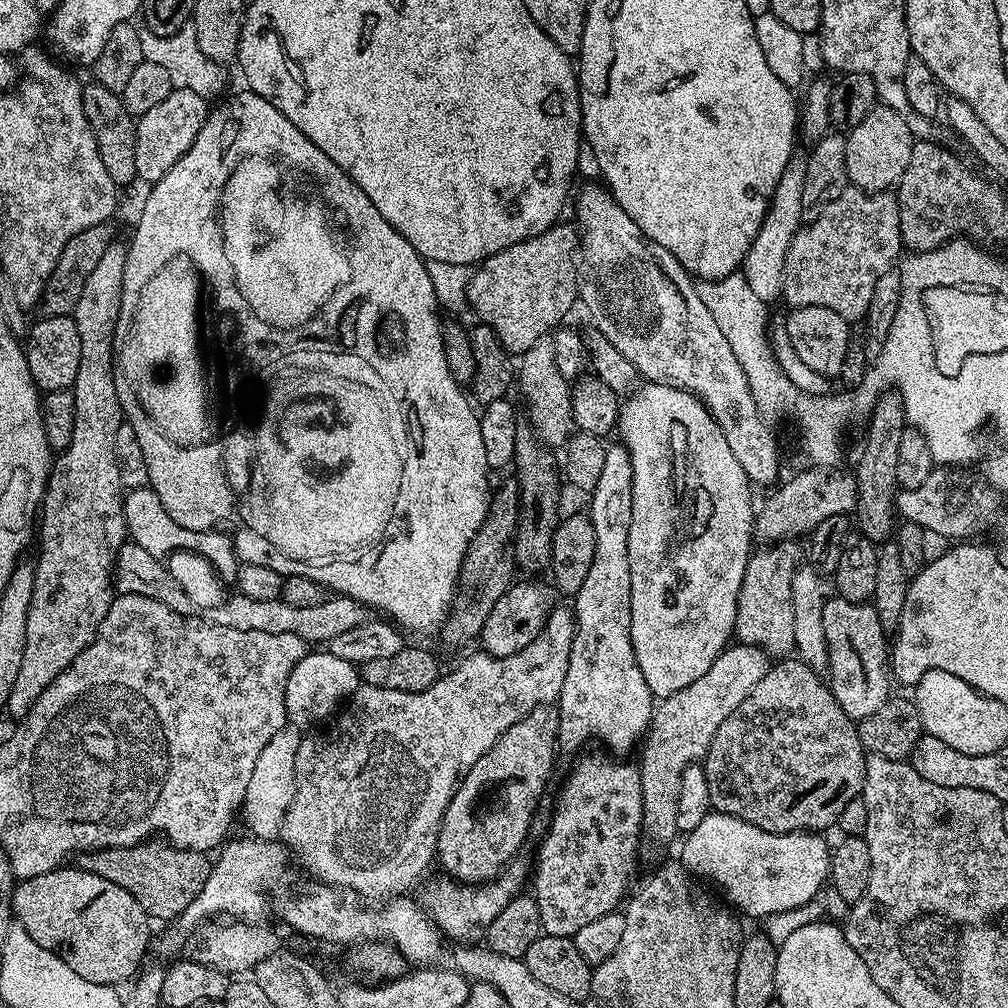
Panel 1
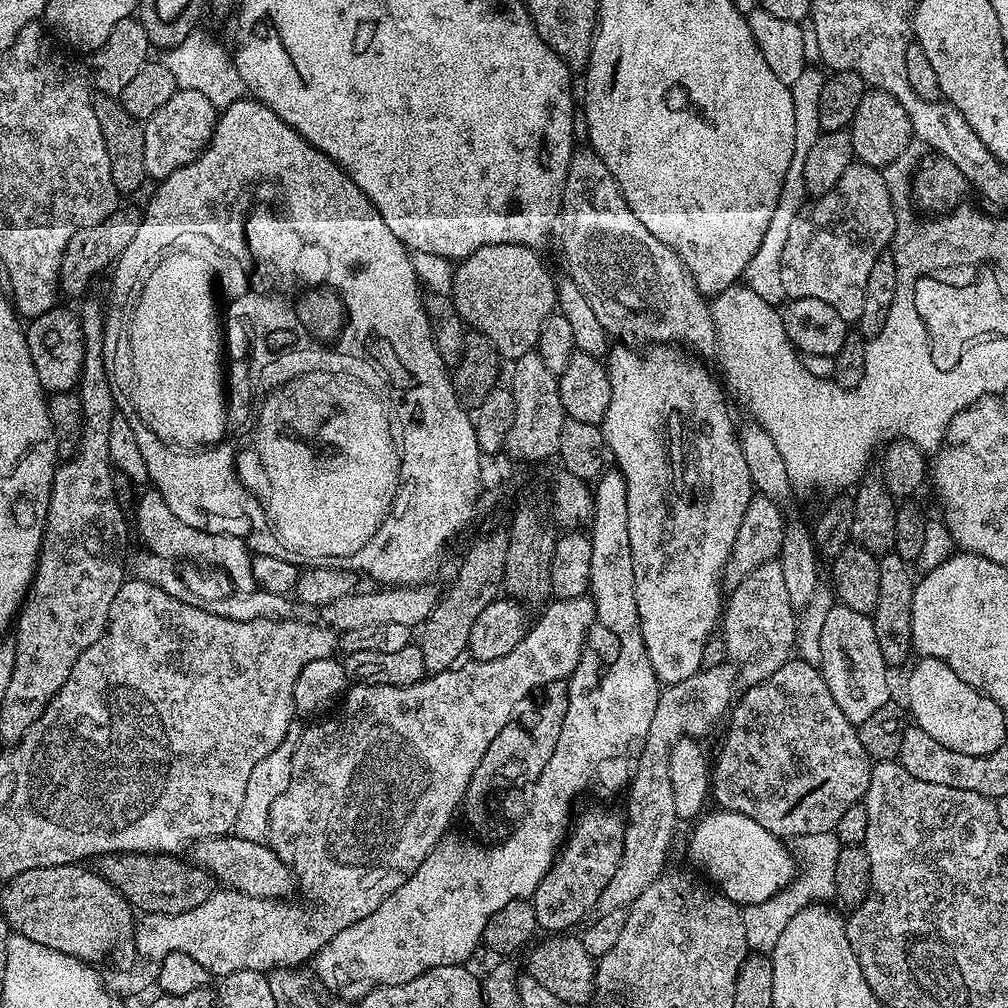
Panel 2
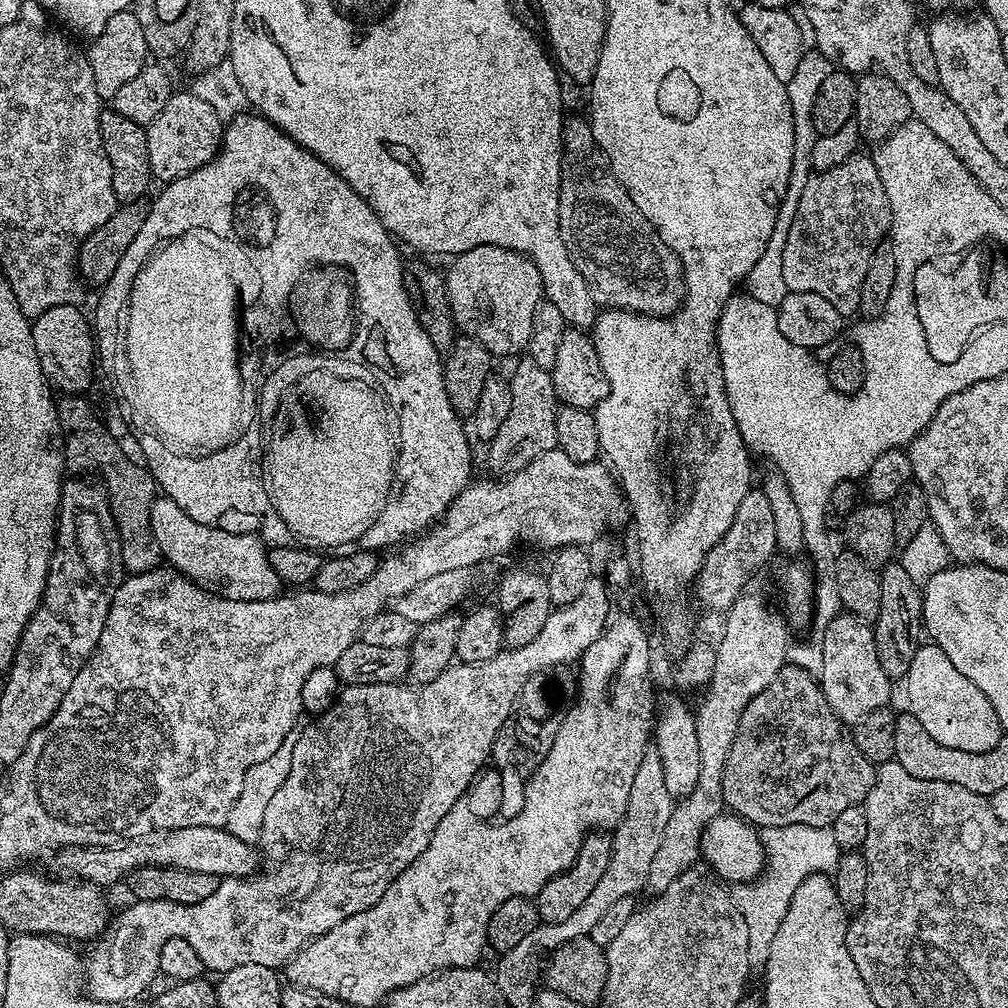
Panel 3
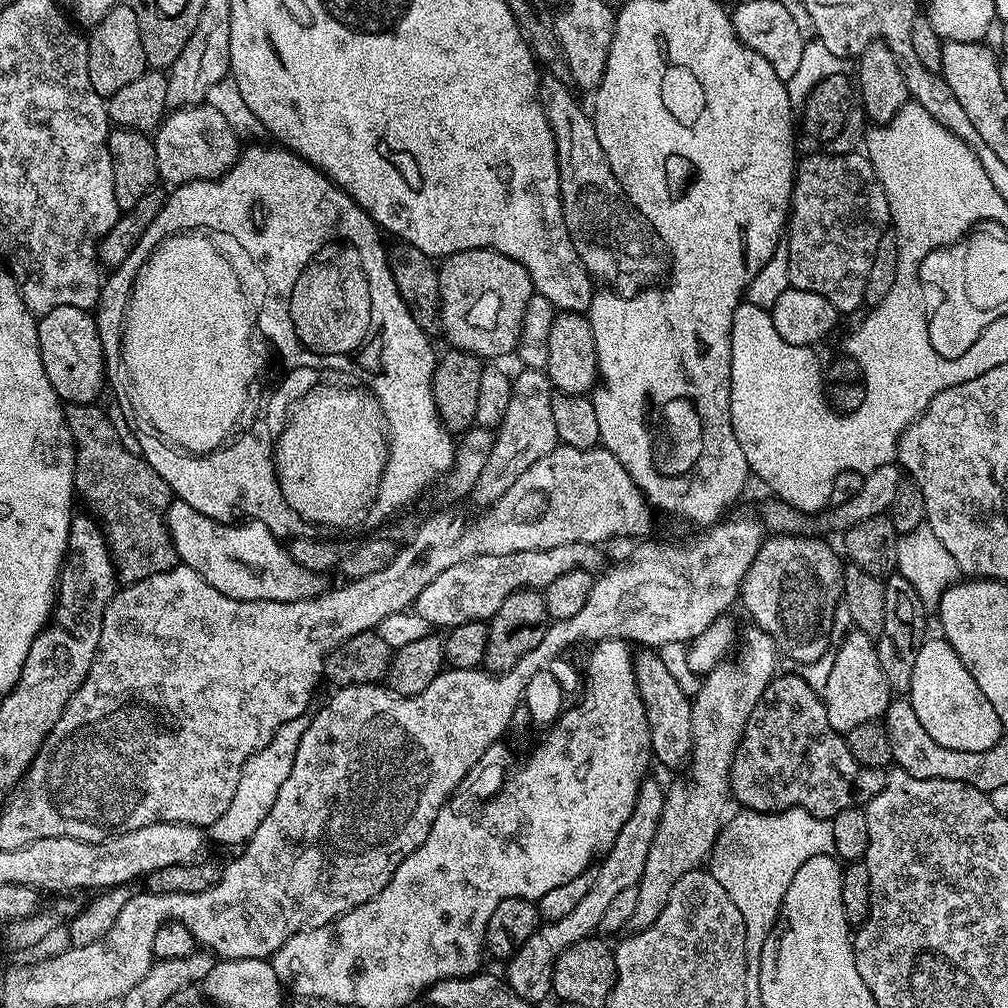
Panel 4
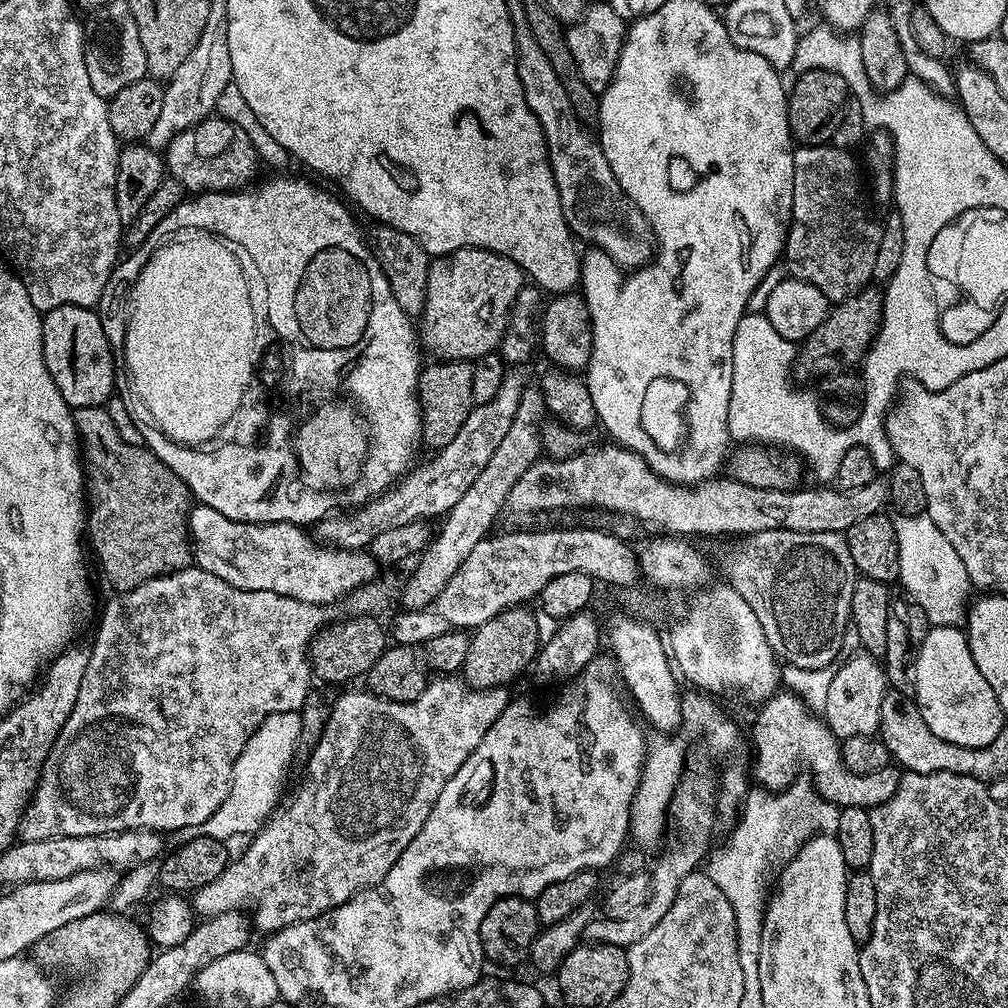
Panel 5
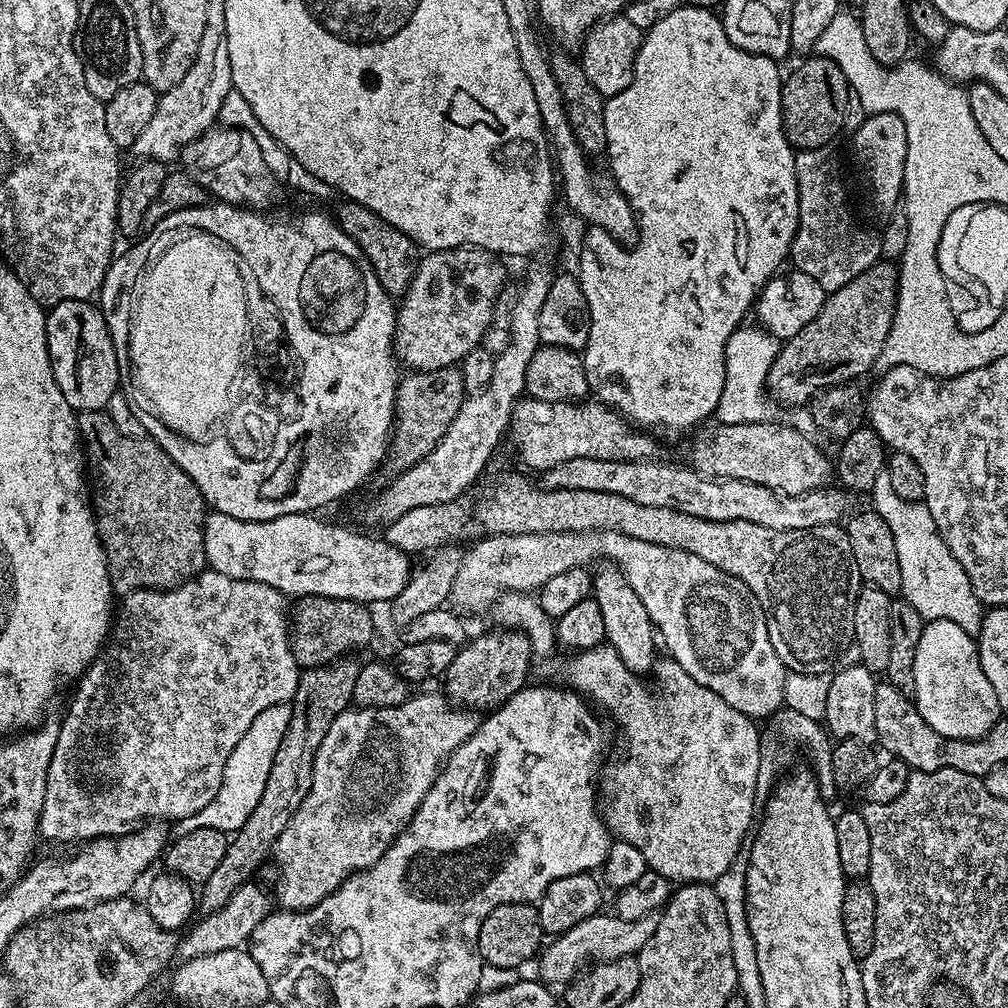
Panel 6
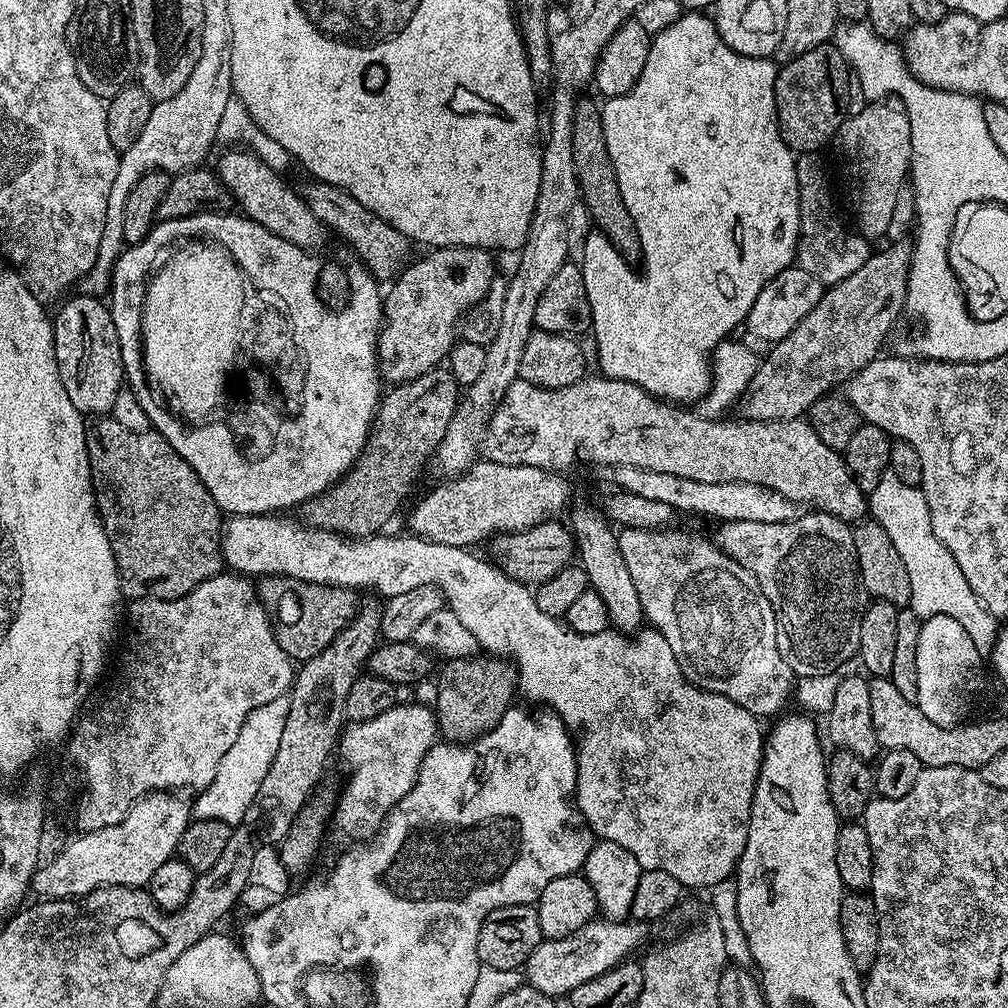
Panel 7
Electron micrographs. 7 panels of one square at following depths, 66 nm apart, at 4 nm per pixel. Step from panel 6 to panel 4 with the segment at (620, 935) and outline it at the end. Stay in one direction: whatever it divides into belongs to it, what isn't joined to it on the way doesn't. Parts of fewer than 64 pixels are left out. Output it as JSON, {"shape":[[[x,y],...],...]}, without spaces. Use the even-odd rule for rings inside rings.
{"shape":[[[750,626],[745,634],[743,631],[735,656],[734,660],[728,658],[713,667],[703,677],[697,696],[693,697],[690,759],[683,773],[685,776],[672,785],[669,783],[664,793],[662,818],[650,854],[646,854],[646,870],[642,870],[638,885],[638,906],[634,906],[630,925],[632,932],[649,928],[658,914],[662,914],[670,890],[674,890],[674,882],[678,882],[682,874],[697,871],[709,859],[725,823],[728,800],[730,804],[732,758],[744,736],[752,710],[778,670],[776,644],[768,632],[757,626]]]}

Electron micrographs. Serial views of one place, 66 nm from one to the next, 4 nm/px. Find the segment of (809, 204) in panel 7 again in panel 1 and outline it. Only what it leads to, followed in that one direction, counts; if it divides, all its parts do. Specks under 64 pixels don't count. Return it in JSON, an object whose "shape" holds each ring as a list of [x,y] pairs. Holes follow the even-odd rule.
{"shape":[[[848,186],[824,207],[818,218],[812,223],[805,223],[794,234],[793,241],[786,251],[783,303],[788,303],[789,309],[826,306],[842,314],[844,320],[863,321],[878,278],[892,270],[901,256],[899,200],[891,191],[864,192],[861,188]]]}

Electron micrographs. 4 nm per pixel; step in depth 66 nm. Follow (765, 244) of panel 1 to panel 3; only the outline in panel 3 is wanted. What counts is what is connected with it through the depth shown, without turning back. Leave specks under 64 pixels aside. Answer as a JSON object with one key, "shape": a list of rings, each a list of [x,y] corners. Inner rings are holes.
{"shape":[[[790,104],[791,114],[789,119],[794,122],[794,158],[789,160],[791,166],[790,179],[787,182],[787,190],[778,210],[778,218],[774,222],[774,231],[770,234],[770,241],[766,244],[766,250],[762,252],[762,257],[754,264],[750,274],[744,281],[745,291],[749,296],[763,302],[766,305],[777,308],[782,299],[788,296],[789,291],[786,286],[782,271],[783,251],[786,250],[787,235],[790,234],[791,223],[798,212],[798,201],[805,190],[806,182],[812,175],[813,166],[811,154],[819,136],[814,129],[813,108],[814,104],[808,104],[808,108],[796,108],[796,104]]]}

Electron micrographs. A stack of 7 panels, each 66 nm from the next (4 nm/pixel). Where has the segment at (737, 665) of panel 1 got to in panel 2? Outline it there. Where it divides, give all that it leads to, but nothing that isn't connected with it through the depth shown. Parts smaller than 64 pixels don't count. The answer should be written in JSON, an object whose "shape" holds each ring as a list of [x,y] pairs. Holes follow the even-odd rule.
{"shape":[[[731,663],[705,666],[699,672],[690,674],[690,678],[682,678],[682,682],[667,685],[658,698],[658,706],[654,706],[654,719],[650,722],[650,734],[646,734],[646,746],[642,746],[642,758],[638,758],[638,770],[632,775],[632,782],[626,789],[628,796],[628,812],[624,822],[624,841],[622,842],[622,858],[618,862],[618,870],[614,870],[614,878],[606,882],[606,890],[602,890],[600,912],[609,912],[615,908],[627,909],[654,882],[660,873],[665,871],[664,864],[668,856],[668,847],[672,844],[672,835],[676,832],[678,821],[674,810],[674,790],[670,786],[670,750],[681,738],[704,738],[704,735],[716,724],[720,715],[729,711],[733,703],[732,683],[736,684],[738,672]]]}

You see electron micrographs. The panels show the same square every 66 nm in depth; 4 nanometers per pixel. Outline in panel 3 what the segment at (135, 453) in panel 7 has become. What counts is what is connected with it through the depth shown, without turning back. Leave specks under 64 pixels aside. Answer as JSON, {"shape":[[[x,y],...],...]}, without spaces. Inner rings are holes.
{"shape":[[[64,394],[56,400],[58,426],[64,439],[65,469],[72,474],[95,474],[103,484],[118,526],[125,569],[132,574],[159,569],[162,564],[160,547],[150,530],[150,510],[158,495],[156,480],[143,463],[127,455],[109,434],[107,423],[92,413],[88,398],[84,394]]]}

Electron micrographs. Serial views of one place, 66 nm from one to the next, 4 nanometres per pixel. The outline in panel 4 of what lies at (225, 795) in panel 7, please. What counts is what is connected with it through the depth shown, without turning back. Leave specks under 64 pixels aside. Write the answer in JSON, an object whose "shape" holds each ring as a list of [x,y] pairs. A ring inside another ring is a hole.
{"shape":[[[307,715],[286,722],[274,733],[265,748],[258,750],[244,763],[242,774],[238,778],[238,790],[234,790],[234,802],[230,802],[230,806],[226,806],[226,810],[223,812],[222,818],[218,818],[218,822],[210,825],[211,839],[213,836],[220,844],[243,846],[248,843],[250,838],[254,838],[254,830],[258,830],[258,826],[262,826],[262,818],[266,818],[266,814],[270,814],[270,806],[274,806],[274,798],[278,798],[278,790],[282,790],[282,782],[286,782],[286,777],[290,774],[290,766],[294,766],[294,754],[298,754],[298,742],[302,742],[302,734],[306,730],[308,722]]]}

